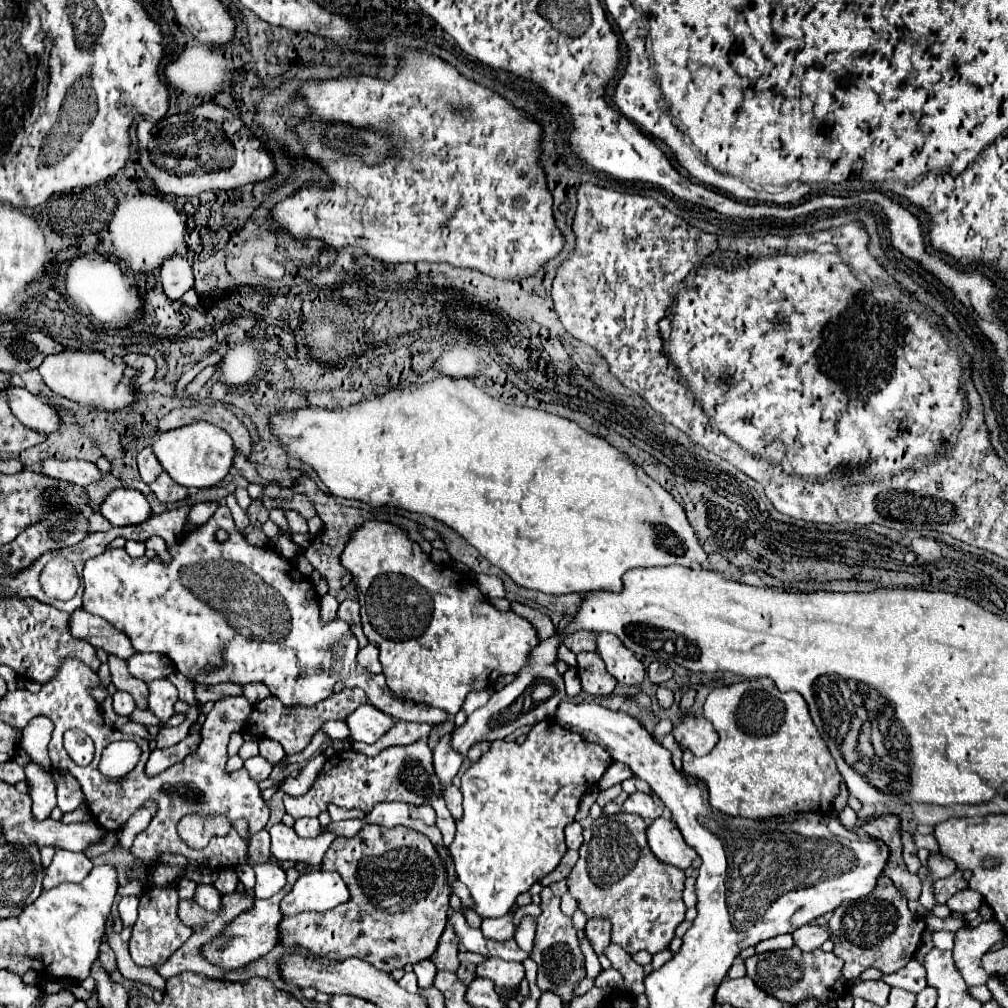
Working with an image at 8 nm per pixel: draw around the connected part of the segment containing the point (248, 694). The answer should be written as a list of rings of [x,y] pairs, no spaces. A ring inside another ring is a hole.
[[[246,683],[244,685],[244,697],[254,705],[254,703],[258,703],[260,699],[264,699],[264,697],[268,697],[270,695],[270,691],[268,691],[268,687],[264,685],[264,683]]]

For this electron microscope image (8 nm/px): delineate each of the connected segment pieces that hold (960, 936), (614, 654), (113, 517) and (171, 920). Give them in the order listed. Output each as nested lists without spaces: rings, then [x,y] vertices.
[[[986,921],[980,923],[976,929],[968,929],[966,925],[956,933],[956,943],[954,943],[954,961],[956,967],[960,969],[964,981],[968,985],[986,985],[988,979],[992,977],[990,973],[984,973],[980,961],[994,944],[1002,940],[1004,931],[1000,923],[996,921]]]
[[[600,633],[598,635],[598,653],[606,663],[608,673],[628,685],[642,685],[646,677],[646,667],[644,663],[628,649],[624,647],[616,635],[612,633]]]
[[[116,489],[106,497],[100,513],[112,525],[138,525],[152,517],[146,497],[136,489]]]
[[[152,885],[140,897],[140,907],[138,907],[140,915],[138,915],[136,925],[132,927],[132,937],[128,941],[130,955],[132,955],[136,965],[158,969],[192,935],[192,927],[184,925],[178,917],[178,901],[180,899],[178,899],[174,885],[166,885],[166,887],[154,887]]]

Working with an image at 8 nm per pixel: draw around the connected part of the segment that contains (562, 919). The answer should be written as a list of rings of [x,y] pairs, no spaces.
[[[544,887],[540,893],[540,909],[542,913],[534,919],[536,921],[536,943],[530,957],[538,963],[538,987],[542,991],[554,991],[566,1003],[572,999],[574,987],[584,979],[584,955],[578,945],[576,931],[572,927],[572,919],[560,911],[560,897],[552,893],[550,887]]]

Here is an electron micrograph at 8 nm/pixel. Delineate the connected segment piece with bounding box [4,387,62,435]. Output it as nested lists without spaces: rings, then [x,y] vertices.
[[[10,387],[4,395],[10,401],[12,413],[26,427],[46,433],[46,435],[60,431],[60,427],[62,427],[60,413],[50,403],[46,403],[40,395],[34,395],[28,389],[20,389],[20,387]]]

